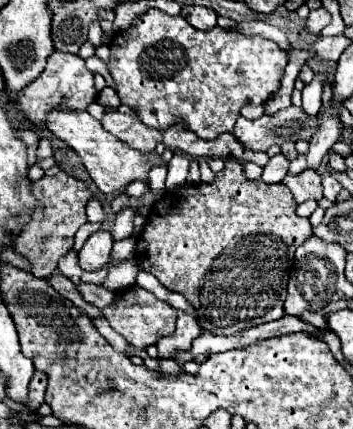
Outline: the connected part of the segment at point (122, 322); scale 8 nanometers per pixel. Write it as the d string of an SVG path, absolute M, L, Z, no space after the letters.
M139 286L131 288L131 292L115 292L115 302L103 312L107 312L107 322L111 328L135 348L147 348L151 344L157 344L159 338L171 336L175 332L176 309L163 300L157 300L151 292Z

